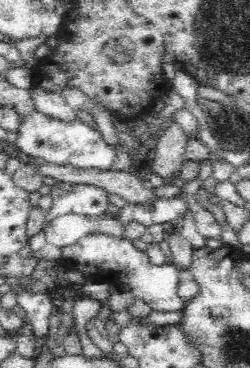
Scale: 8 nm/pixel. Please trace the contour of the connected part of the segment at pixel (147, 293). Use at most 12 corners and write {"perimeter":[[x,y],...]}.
{"perimeter":[[43,228],[39,259],[88,277],[112,275],[154,311],[183,308],[180,269],[152,264],[131,241],[94,232],[58,249]]}

